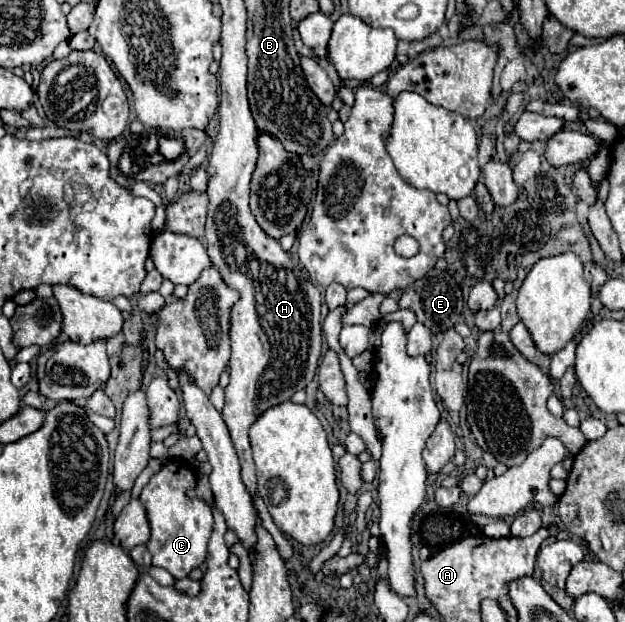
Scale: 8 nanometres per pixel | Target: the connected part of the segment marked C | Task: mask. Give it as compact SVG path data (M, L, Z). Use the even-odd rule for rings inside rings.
M170 461L140 493L140 501L148 511L148 521L152 527L152 537L146 543L148 551L152 553L152 565L166 569L174 579L188 577L188 573L206 559L206 545L214 527L212 509L198 499L186 497L186 489L192 489L194 485L194 471L186 463Z

